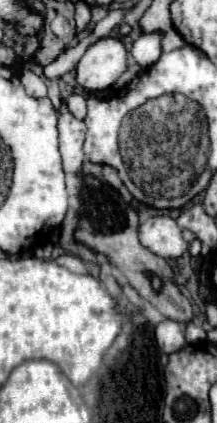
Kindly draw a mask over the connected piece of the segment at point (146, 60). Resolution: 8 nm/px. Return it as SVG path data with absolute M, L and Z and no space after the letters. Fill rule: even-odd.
M139 37L131 50L131 56L135 58L135 62L143 68L149 68L151 64L155 64L161 54L161 39L148 39L148 37Z

